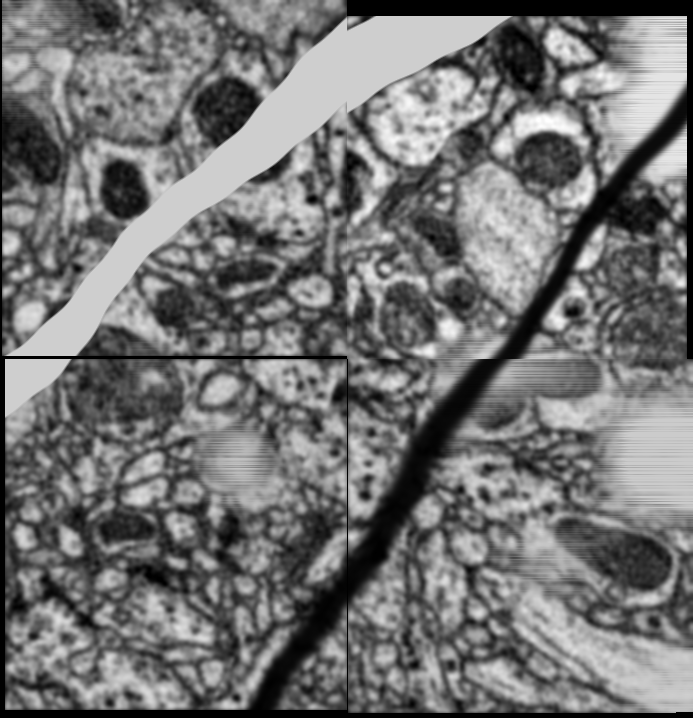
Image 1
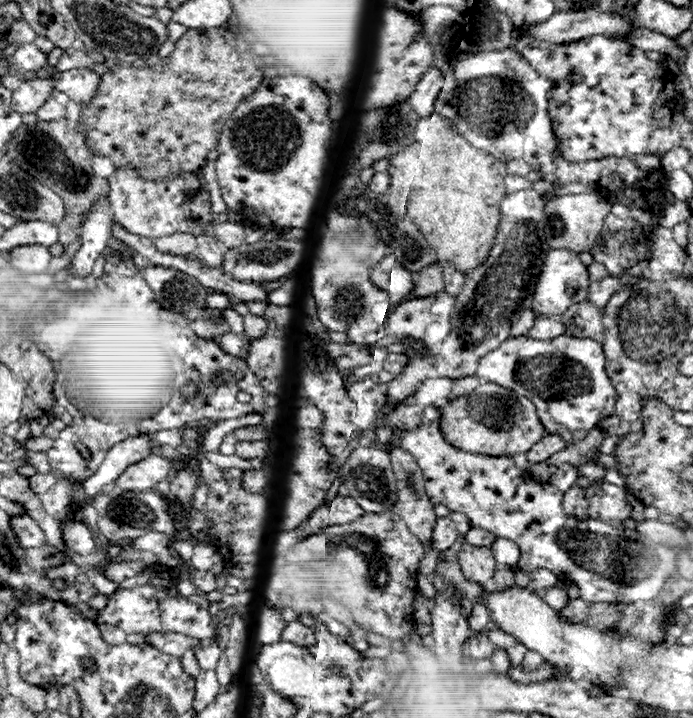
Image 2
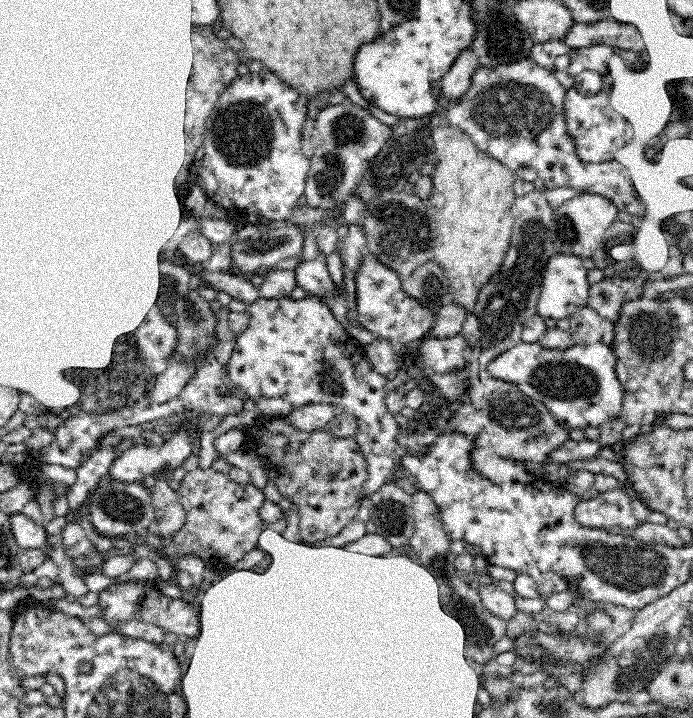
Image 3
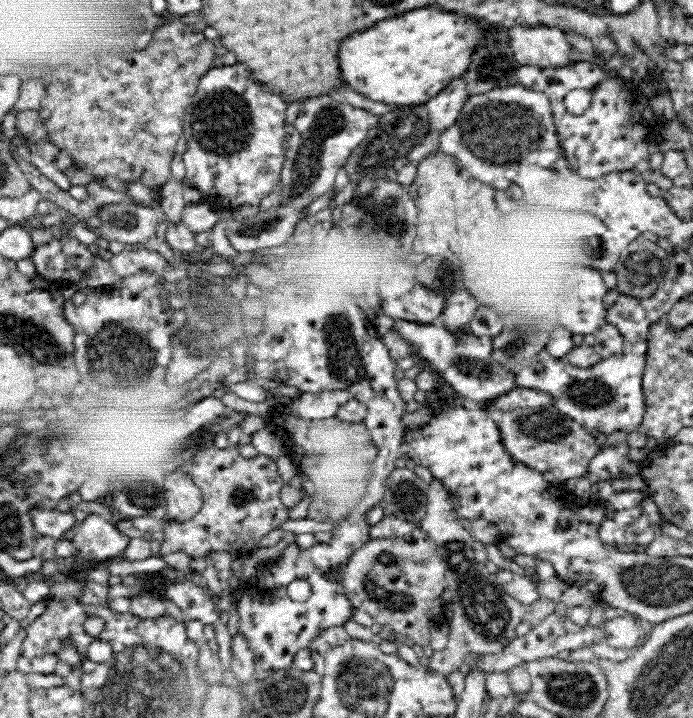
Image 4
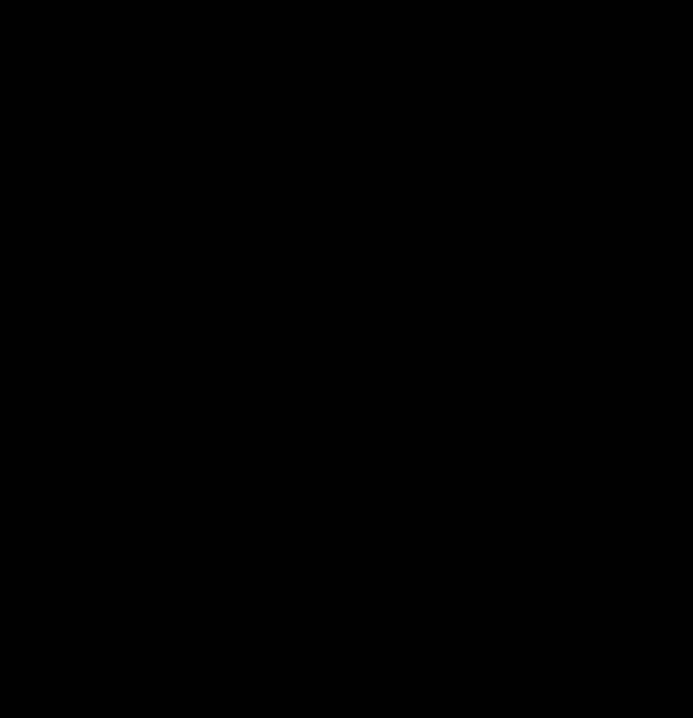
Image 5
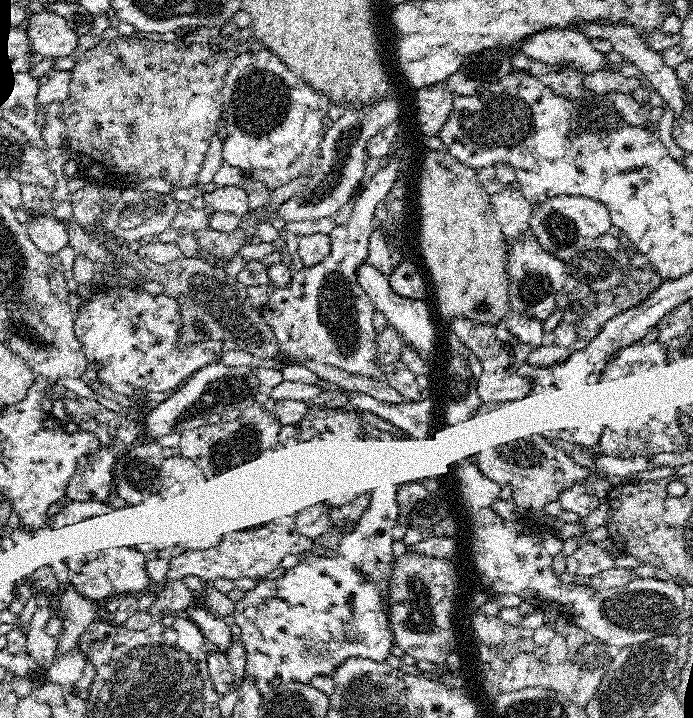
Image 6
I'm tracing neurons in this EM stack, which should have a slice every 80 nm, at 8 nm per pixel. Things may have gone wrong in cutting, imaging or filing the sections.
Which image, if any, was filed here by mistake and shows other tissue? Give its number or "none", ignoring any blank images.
none

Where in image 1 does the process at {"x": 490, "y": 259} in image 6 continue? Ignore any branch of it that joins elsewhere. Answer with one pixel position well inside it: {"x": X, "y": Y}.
{"x": 511, "y": 232}

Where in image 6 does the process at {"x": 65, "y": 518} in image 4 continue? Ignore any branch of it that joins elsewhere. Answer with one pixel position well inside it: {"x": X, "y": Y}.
{"x": 77, "y": 512}

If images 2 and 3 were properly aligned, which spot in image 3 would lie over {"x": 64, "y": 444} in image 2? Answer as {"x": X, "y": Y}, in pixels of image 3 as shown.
{"x": 54, "y": 439}

